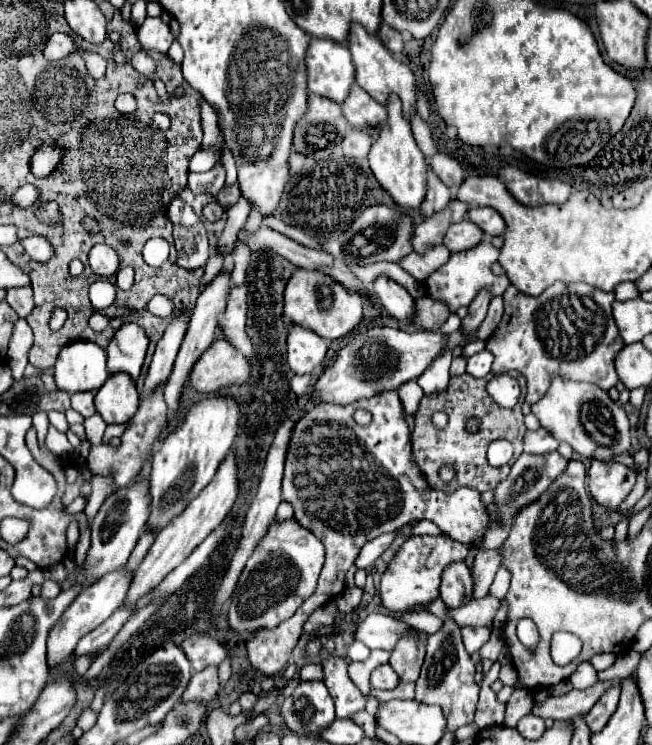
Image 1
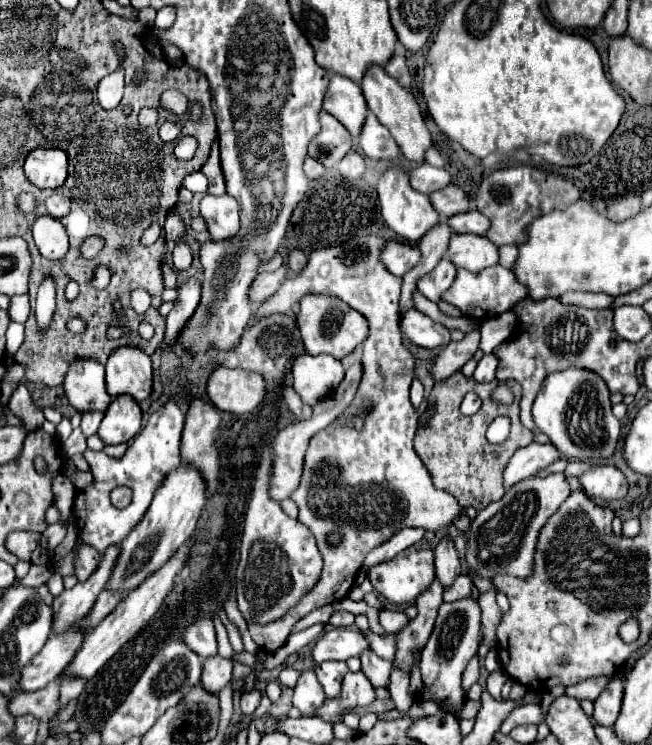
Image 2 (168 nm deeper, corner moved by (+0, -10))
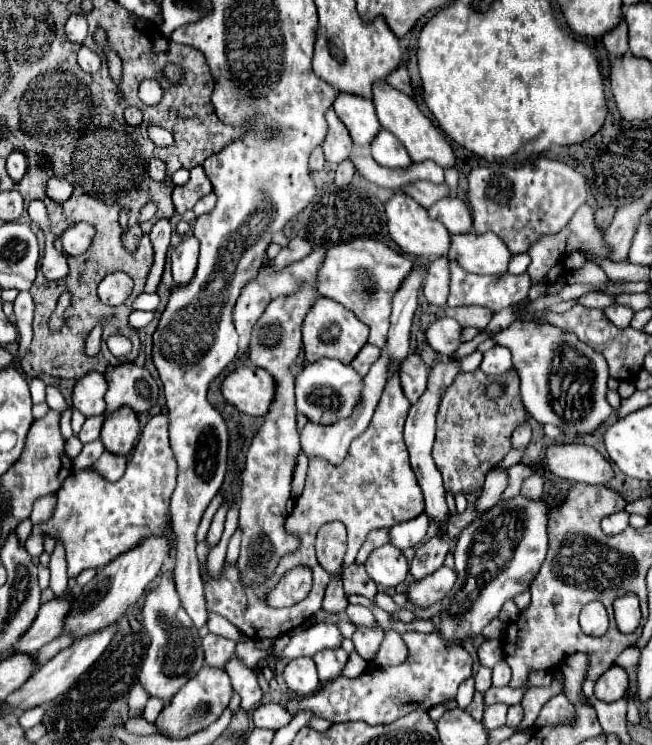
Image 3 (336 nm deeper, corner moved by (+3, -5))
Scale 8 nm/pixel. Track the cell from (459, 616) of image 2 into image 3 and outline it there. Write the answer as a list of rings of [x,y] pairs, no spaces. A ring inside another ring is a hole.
[[[517,495],[515,499],[497,503],[491,511],[477,517],[459,537],[457,549],[455,549],[455,571],[457,581],[453,589],[443,597],[441,601],[441,637],[455,643],[465,643],[469,633],[477,637],[483,627],[497,617],[503,603],[517,597],[519,593],[527,591],[535,575],[539,573],[539,567],[547,555],[547,503],[545,501],[529,501],[523,495]]]

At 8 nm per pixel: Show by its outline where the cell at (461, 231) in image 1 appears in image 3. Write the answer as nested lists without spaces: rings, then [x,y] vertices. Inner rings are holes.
[[[463,233],[451,237],[449,259],[455,259],[469,273],[497,275],[507,273],[511,251],[507,251],[503,239],[493,233]]]

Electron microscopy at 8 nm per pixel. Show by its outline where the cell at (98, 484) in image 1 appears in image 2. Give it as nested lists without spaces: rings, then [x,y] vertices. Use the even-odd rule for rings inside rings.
[[[86,542],[78,544],[76,546],[76,556],[74,556],[74,574],[76,574],[76,578],[80,582],[86,580],[92,574],[94,566],[98,564],[98,560],[100,560],[100,552],[98,550],[94,550]]]

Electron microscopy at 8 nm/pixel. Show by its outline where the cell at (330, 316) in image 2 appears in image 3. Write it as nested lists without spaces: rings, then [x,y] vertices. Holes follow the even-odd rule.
[[[319,297],[303,323],[305,357],[309,363],[315,363],[323,357],[329,357],[329,359],[339,359],[341,363],[349,365],[351,359],[355,359],[355,355],[367,343],[367,335],[369,335],[367,325],[361,323],[351,311],[347,311],[345,307],[341,307],[339,303],[335,303],[331,299]]]

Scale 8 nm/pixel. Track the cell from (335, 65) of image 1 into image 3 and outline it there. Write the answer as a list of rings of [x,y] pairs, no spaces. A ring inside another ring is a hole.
[[[339,93],[333,105],[337,117],[345,123],[345,127],[351,133],[351,139],[355,145],[371,145],[375,135],[383,129],[371,99],[349,95],[349,93]]]

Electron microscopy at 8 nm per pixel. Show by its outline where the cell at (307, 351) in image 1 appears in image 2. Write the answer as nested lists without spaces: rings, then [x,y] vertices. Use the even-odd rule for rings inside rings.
[[[302,354],[292,362],[292,386],[304,404],[324,400],[344,376],[342,364],[328,354]]]

